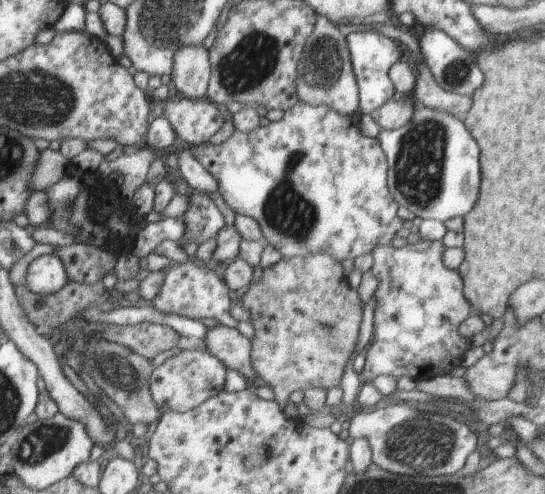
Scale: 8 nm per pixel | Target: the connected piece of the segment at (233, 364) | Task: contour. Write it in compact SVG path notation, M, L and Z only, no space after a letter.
M224 324L206 328L205 349L212 356L224 361L228 370L240 372L248 380L249 386L257 387L260 381L250 363L251 339L245 337L237 328Z

